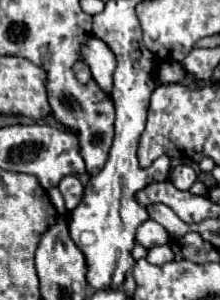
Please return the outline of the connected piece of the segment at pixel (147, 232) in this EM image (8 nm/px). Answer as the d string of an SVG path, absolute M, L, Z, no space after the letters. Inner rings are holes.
M147 219L137 229L137 243L141 243L147 249L151 249L155 245L163 245L167 241L169 241L167 231L157 221L153 221L153 219Z

